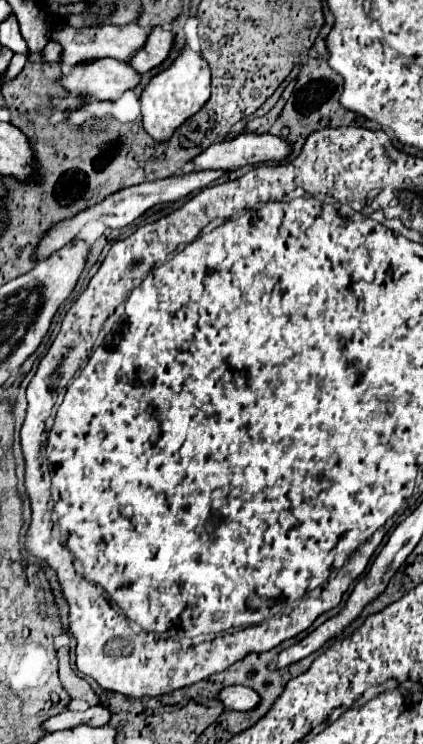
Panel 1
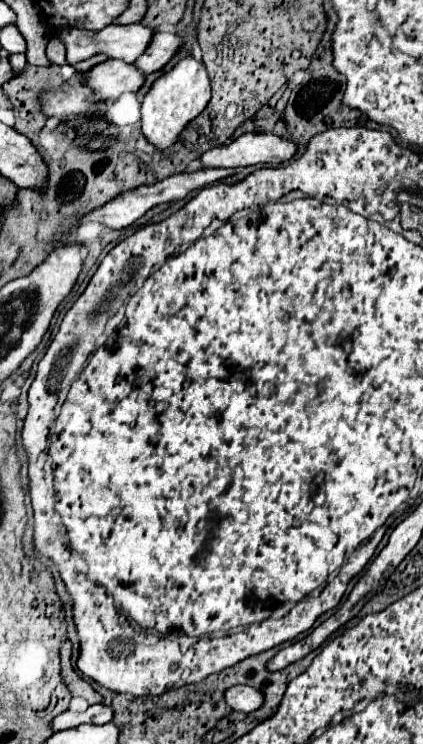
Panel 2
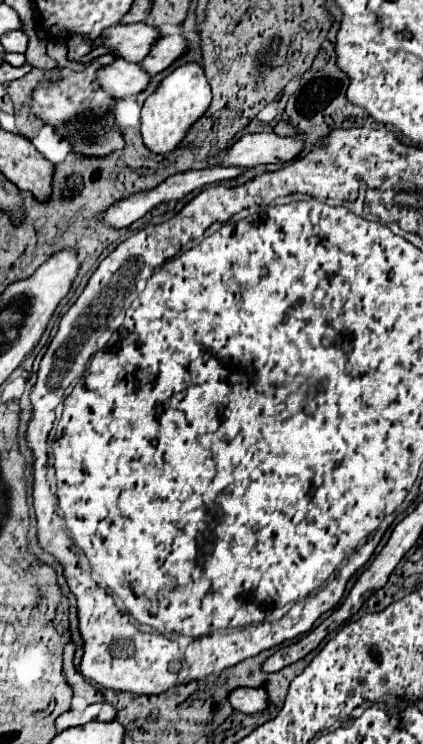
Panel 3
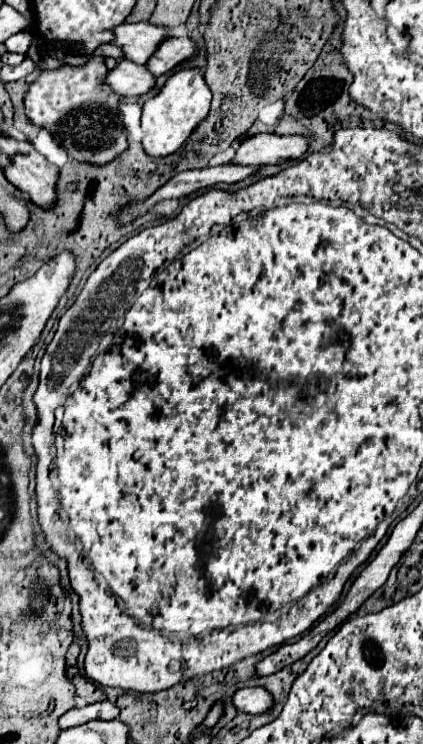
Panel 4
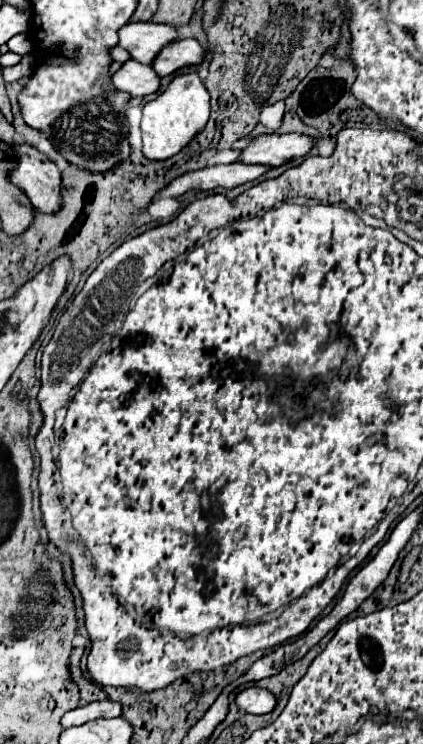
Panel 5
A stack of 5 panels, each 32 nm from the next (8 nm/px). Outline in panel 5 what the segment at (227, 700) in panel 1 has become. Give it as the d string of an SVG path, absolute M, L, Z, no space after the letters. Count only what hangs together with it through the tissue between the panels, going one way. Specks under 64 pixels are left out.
M248 686L236 696L236 702L240 710L248 714L268 714L276 708L276 698L270 690L258 688L258 686Z

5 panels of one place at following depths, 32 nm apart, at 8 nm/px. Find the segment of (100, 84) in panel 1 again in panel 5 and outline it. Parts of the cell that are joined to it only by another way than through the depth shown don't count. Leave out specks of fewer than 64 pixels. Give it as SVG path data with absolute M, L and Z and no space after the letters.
M128 60L114 76L112 76L112 84L122 90L128 92L130 96L138 96L144 98L148 94L158 92L160 88L160 76L148 66L148 64L140 64L136 60Z

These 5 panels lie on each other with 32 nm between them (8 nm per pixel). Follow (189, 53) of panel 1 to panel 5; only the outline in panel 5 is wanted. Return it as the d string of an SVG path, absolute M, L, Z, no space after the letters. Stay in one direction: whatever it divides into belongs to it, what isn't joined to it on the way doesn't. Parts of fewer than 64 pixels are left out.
M190 72L174 78L174 82L168 86L164 94L160 94L156 100L144 106L144 116L140 124L144 156L152 162L172 158L186 144L190 144L200 134L200 130L204 130L208 116L210 116L210 94L200 82L198 74Z

